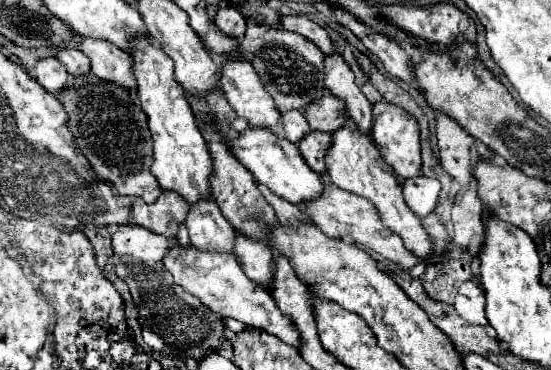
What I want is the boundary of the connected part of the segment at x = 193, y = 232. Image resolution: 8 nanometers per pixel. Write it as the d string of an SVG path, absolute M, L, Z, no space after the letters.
M214 198L190 204L186 226L188 226L190 240L194 246L204 248L204 250L232 252L234 228L222 216Z

